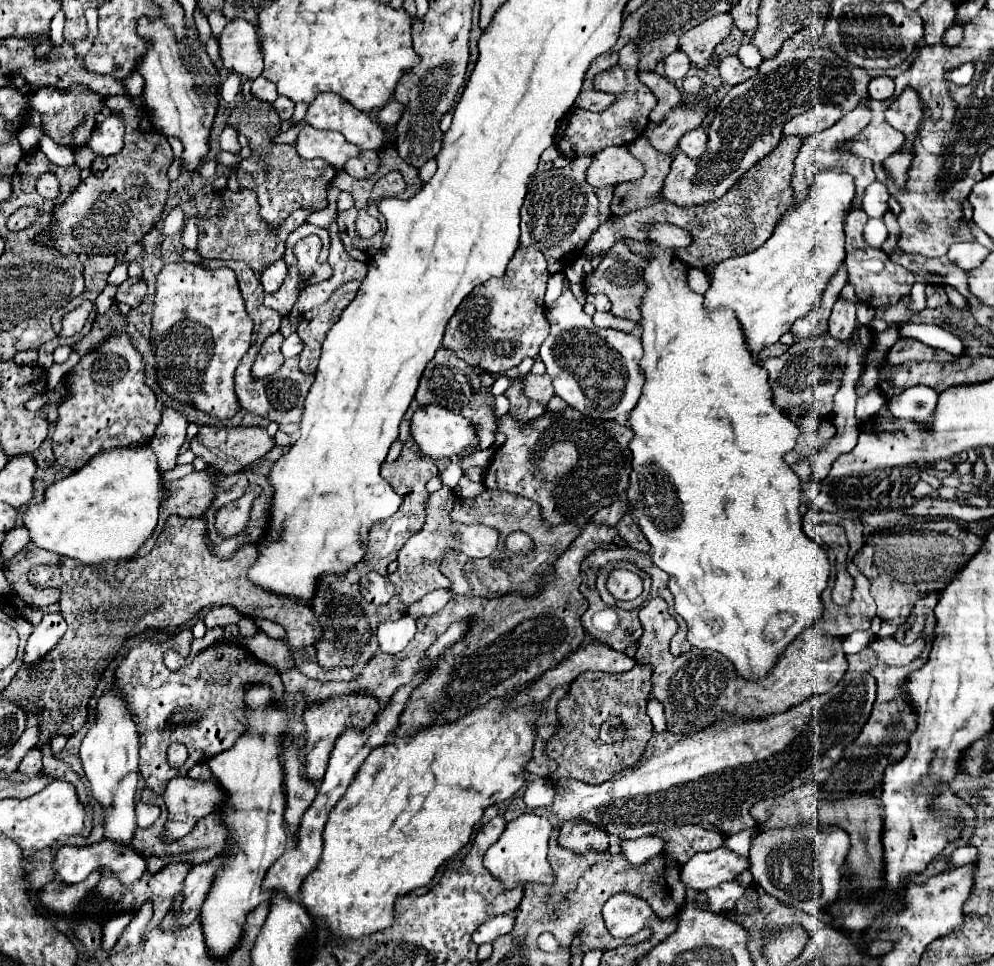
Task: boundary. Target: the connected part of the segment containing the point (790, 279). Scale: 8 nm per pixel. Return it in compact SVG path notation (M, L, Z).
M822 171L816 173L814 183L808 189L806 199L788 209L780 221L774 227L774 233L770 239L758 247L752 253L740 255L740 257L730 257L722 261L718 267L712 271L712 285L704 293L704 307L706 309L716 309L716 307L730 307L736 311L736 317L742 325L742 331L746 335L746 343L754 355L762 351L762 347L772 345L780 339L780 335L788 333L792 323L800 317L804 317L810 309L814 309L824 295L824 289L832 275L840 269L846 249L844 249L844 221L846 215L852 209L852 201L856 197L856 185L854 177L848 173L834 173L834 171Z

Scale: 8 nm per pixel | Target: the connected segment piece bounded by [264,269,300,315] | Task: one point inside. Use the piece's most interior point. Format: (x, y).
(281, 301)

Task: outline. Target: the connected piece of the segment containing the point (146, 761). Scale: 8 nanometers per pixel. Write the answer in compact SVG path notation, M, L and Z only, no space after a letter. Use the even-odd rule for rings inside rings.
M136 637L136 645L128 651L128 655L122 659L120 667L116 669L116 677L114 677L114 689L116 693L120 693L120 697L124 697L124 701L128 701L128 711L132 713L132 719L136 721L136 729L140 735L140 775L146 783L148 789L152 789L156 795L162 795L166 789L164 783L164 759L166 759L166 749L170 743L178 741L188 749L188 759L184 763L182 769L178 769L178 773L186 773L192 765L206 761L226 749L230 749L234 745L234 741L240 737L240 733L244 731L244 713L246 713L246 705L242 701L244 697L244 685L246 683L254 683L254 681L264 681L272 685L274 697L282 699L284 695L284 687L280 681L280 675L274 667L254 659L248 651L244 651L240 645L234 643L216 643L204 651L200 651L194 657L194 663L190 663L188 667L172 673L166 669L166 665L162 663L162 653L166 651L166 641L162 643L152 643L150 639L142 639Z

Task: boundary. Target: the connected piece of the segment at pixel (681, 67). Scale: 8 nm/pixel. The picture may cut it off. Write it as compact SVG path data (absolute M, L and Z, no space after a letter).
M676 49L672 55L668 55L664 59L664 67L666 67L666 77L670 81L676 81L676 79L684 79L692 65L690 65L688 57L680 49Z

